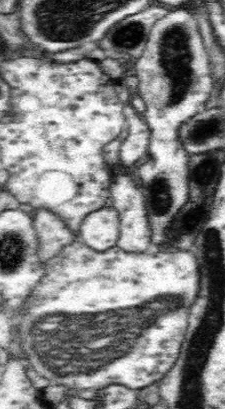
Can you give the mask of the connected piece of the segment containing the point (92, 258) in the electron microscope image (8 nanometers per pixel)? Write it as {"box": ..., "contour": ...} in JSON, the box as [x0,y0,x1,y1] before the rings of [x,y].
{"box":[20,239,199,389],"contour":[[[77,239],[52,257],[44,264],[42,272],[44,276],[31,291],[33,295],[28,301],[29,311],[25,314],[27,321],[20,327],[21,347],[29,359],[29,367],[39,371],[47,379],[55,379],[59,385],[65,387],[81,387],[81,389],[105,389],[108,385],[125,385],[129,389],[143,389],[147,385],[153,385],[157,379],[161,379],[177,361],[180,349],[188,328],[190,308],[199,291],[199,272],[197,271],[197,258],[191,250],[177,250],[173,253],[167,251],[145,251],[141,253],[129,253],[120,247],[112,247],[104,252],[95,252],[85,242]]]}

